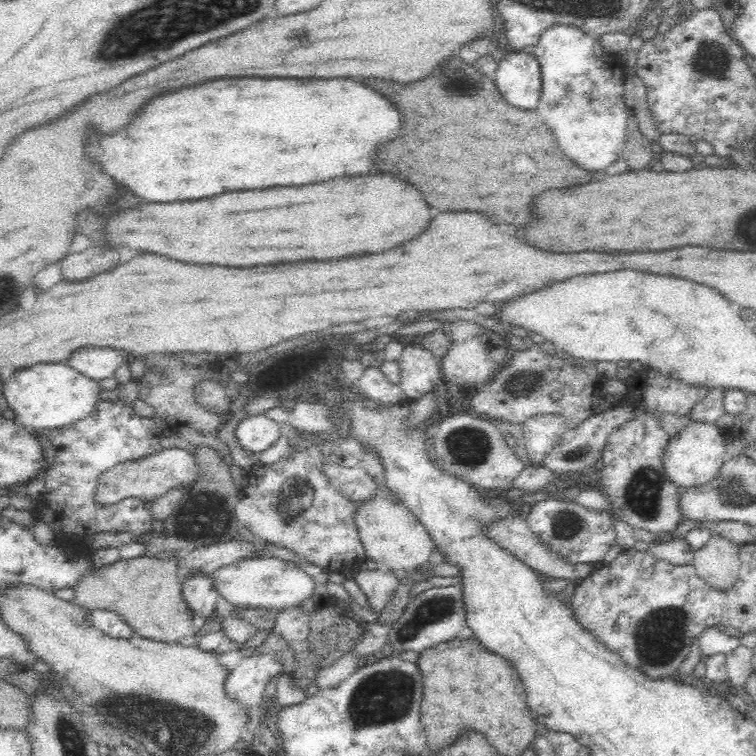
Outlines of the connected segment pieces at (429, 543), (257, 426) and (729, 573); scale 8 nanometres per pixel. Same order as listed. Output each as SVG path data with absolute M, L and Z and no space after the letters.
M370 498L368 502L360 502L356 512L356 526L360 530L366 558L394 572L416 572L438 550L436 540L428 534L426 526L402 502L390 502L384 498Z
M260 414L260 416L244 418L238 424L236 434L238 434L238 442L240 442L242 450L246 450L246 452L250 450L252 454L262 454L276 442L282 442L280 430L282 430L280 424L270 420L266 414Z
M712 536L704 548L694 552L692 566L710 588L730 590L740 574L740 546L722 536Z

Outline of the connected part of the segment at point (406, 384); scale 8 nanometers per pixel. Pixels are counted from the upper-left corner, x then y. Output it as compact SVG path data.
M408 346L396 362L400 366L400 390L406 394L408 402L416 402L418 398L438 390L442 386L442 368L440 360L432 356L426 348Z

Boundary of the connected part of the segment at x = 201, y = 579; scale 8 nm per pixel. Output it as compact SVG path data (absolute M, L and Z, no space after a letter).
M190 572L188 578L182 580L182 592L184 592L184 600L188 602L188 608L200 620L206 622L216 614L216 602L220 592L214 586L212 574Z

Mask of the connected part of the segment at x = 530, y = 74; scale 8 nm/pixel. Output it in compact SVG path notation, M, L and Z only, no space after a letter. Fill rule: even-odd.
M510 52L496 70L500 94L516 108L536 108L542 94L542 68L536 56Z

